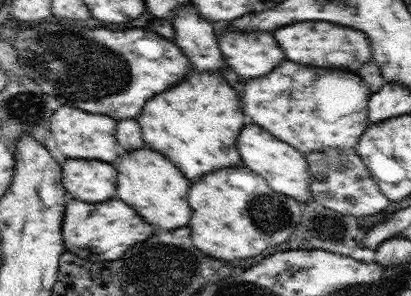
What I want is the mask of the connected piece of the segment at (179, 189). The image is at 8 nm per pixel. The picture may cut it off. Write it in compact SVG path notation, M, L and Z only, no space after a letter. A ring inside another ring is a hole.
M147 145L135 151L121 151L117 163L117 197L129 203L147 223L171 231L185 227L191 219L187 193L187 177L167 157L161 157L161 153L153 151Z

